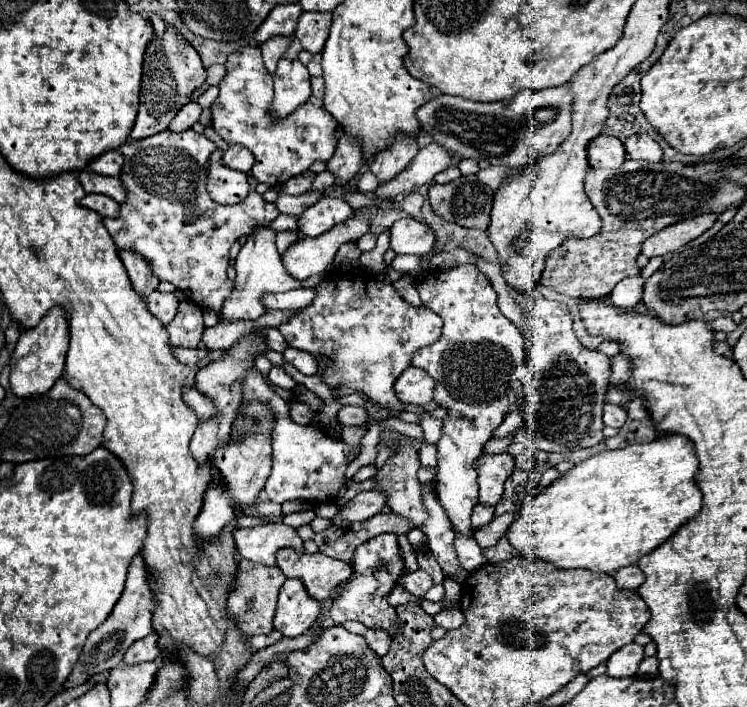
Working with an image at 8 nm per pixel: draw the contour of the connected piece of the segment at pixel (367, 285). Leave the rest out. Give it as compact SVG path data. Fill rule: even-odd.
M342 274L323 281L316 288L316 298L310 306L302 308L290 322L282 324L278 328L286 342L292 348L306 350L314 354L320 360L320 354L326 354L334 360L334 364L326 370L320 368L318 376L324 378L330 386L348 386L352 390L362 392L372 400L374 404L380 404L380 408L390 410L390 416L396 416L402 412L402 402L394 394L394 382L396 378L410 366L410 358L416 350L434 344L440 338L442 332L442 318L428 310L426 306L410 306L406 300L402 300L392 284L380 280L378 276L364 278L360 275Z

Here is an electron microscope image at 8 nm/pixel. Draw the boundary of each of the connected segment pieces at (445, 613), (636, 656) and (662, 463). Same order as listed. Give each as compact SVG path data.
M452 608L452 610L442 610L440 614L434 616L434 622L438 626L442 626L444 630L454 630L454 628L460 628L464 624L464 614L462 610L458 608Z
M632 642L628 646L624 646L622 650L614 652L612 658L608 658L608 674L616 676L616 678L624 678L624 676L634 676L638 672L638 666L644 658L644 646Z
M666 434L666 436L660 436L656 438L654 442L648 442L648 444L630 444L622 450L606 450L606 452L600 452L592 458L588 458L586 462L582 464L576 464L572 470L568 470L566 474L562 474L556 482L552 482L548 488L544 488L540 494L535 496L528 494L525 496L522 502L522 508L520 509L520 516L508 526L508 540L512 544L512 548L516 548L524 558L532 560L532 562L538 562L538 560L544 560L560 570L570 570L570 568L582 568L582 570L592 570L592 572L604 572L604 574L610 574L614 576L622 566L630 566L634 562L638 562L642 556L650 554L654 548L658 548L662 542L666 542L666 538L670 538L684 522L688 522L690 518L694 518L700 508L702 508L702 492L698 490L696 486L696 476L698 472L698 458L696 458L696 452L694 452L694 444L684 438L684 436L678 436L678 434Z

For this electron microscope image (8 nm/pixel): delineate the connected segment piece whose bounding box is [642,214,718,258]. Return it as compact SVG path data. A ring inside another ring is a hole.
M702 214L698 218L690 218L686 222L668 226L666 230L654 234L654 238L648 238L644 242L642 254L652 258L652 256L664 256L668 252L674 252L674 250L686 246L690 240L704 234L716 222L716 218L718 218L716 214Z

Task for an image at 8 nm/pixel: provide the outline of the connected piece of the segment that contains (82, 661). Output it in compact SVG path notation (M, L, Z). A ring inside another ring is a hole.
M138 554L130 568L128 568L128 578L126 578L126 588L120 596L120 600L116 602L114 610L110 612L110 616L88 636L70 676L66 678L62 690L86 684L92 676L104 672L104 670L112 670L114 666L118 666L122 662L122 656L126 654L126 650L140 638L146 638L148 634L152 634L152 624L150 624L150 616L154 612L154 594L148 586L148 578L146 578L146 564L142 560L142 556Z

